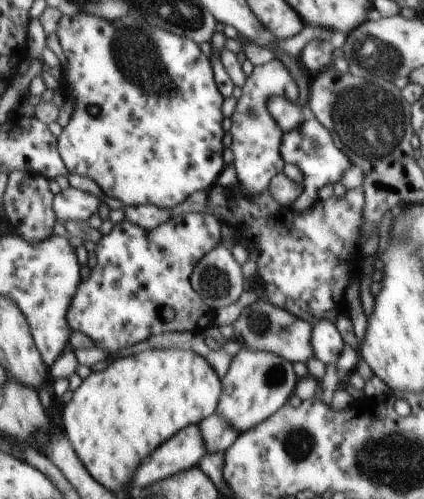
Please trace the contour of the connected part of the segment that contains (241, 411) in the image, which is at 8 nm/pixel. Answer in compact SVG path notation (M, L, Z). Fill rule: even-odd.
M242 346L220 381L221 394L213 414L230 424L235 432L251 431L288 403L298 379L292 364L279 355Z

